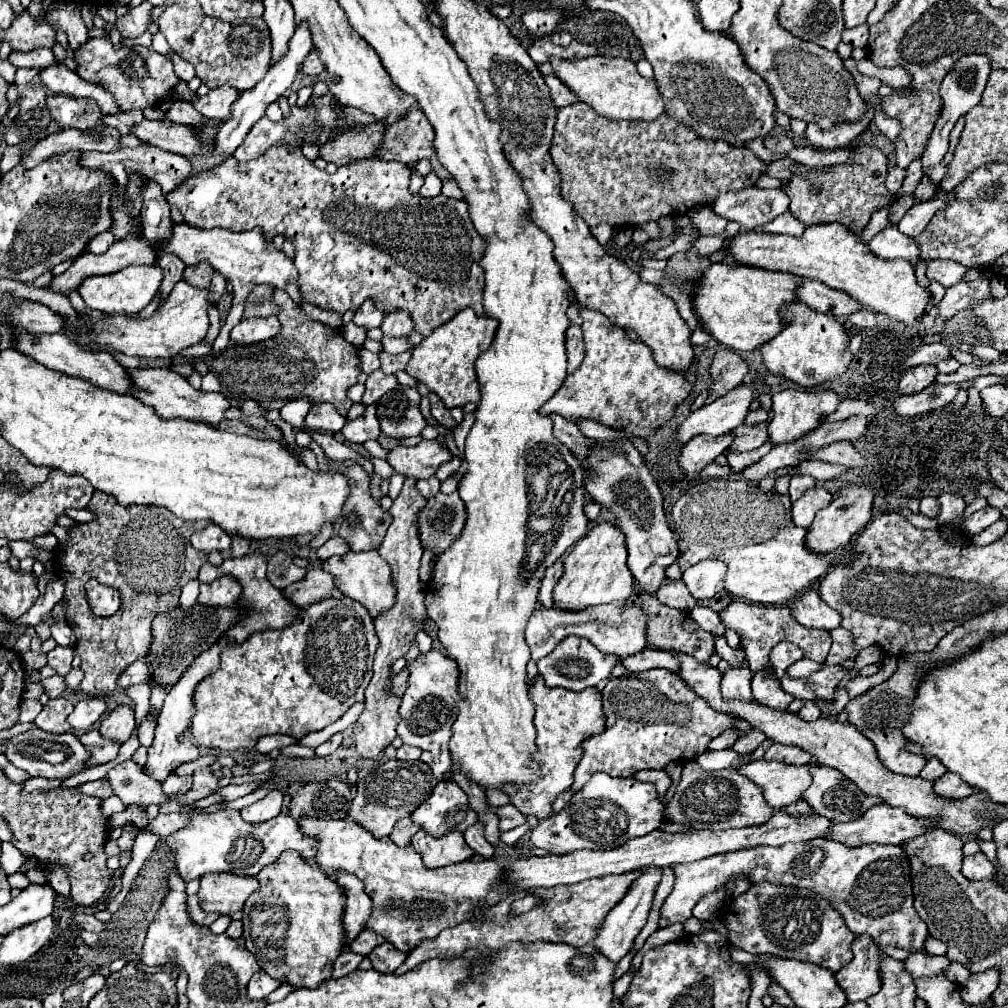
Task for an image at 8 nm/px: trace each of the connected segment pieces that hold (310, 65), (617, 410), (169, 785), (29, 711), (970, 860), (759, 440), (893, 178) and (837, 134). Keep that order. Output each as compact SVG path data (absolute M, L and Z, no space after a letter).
M312 50L312 52L308 54L308 58L306 58L306 62L302 64L302 72L308 74L308 76L316 76L316 74L320 74L320 72L324 72L324 70L326 70L326 68L324 68L324 64L320 62L318 54Z
M584 308L580 316L584 320L582 330L586 356L580 368L566 376L562 388L540 408L540 414L560 414L570 422L588 418L614 430L626 430L634 436L652 440L656 430L670 422L674 408L690 396L692 384L678 372L660 368L646 344L630 340L626 332L620 326L610 324L602 312Z
M170 774L164 782L162 782L162 790L170 796L176 796L176 794L186 794L190 790L190 784L192 784L192 778L180 778L176 774Z
M22 700L20 722L34 722L34 718L40 714L40 710L42 710L40 700Z
M978 852L976 856L964 858L962 874L970 880L984 880L984 878L994 878L996 868L992 866L992 862L982 852Z
M766 422L762 424L754 424L754 426L738 426L734 430L736 438L730 446L730 450L738 450L738 452L744 452L744 450L756 450L758 446L762 446L766 442Z
M896 166L888 172L885 184L890 189L892 188L900 189L903 184L905 175L906 175L905 169Z
M856 120L854 124L834 124L834 128L828 130L818 128L818 124L808 124L806 138L818 150L836 150L852 142L860 132L868 128L868 124L870 120Z

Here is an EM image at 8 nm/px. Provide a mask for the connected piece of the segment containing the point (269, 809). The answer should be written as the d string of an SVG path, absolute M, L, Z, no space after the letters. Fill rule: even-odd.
M272 790L266 798L254 802L248 808L242 808L240 816L250 824L260 824L260 822L276 818L280 810L282 810L282 794L278 790Z

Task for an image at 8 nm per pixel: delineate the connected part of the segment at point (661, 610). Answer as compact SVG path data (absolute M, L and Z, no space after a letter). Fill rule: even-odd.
M656 596L644 598L642 602L642 612L646 612L650 624L648 624L648 648L658 648L658 650L678 650L678 652L686 652L690 656L694 656L698 662L708 662L708 658L714 654L714 638L704 632L692 618L688 612L664 606L656 600Z

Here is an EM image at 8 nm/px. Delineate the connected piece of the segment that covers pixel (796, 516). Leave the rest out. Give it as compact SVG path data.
M816 484L814 488L806 490L802 498L792 504L792 520L800 528L808 528L820 508L826 508L832 502L832 494L822 486Z

